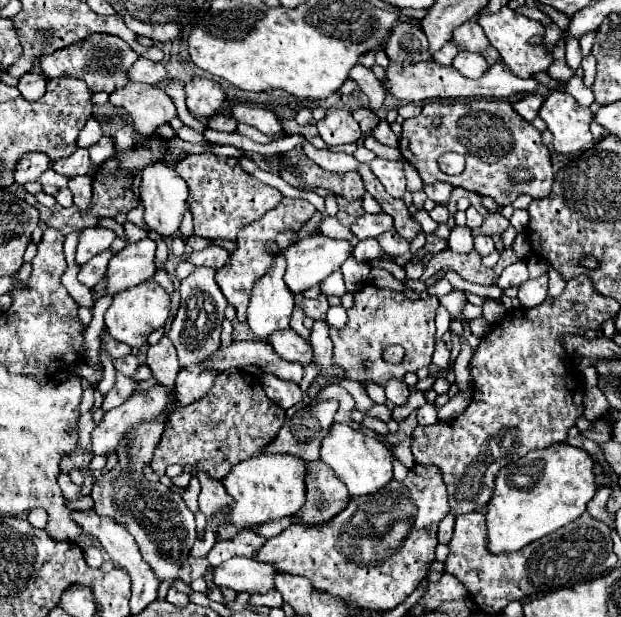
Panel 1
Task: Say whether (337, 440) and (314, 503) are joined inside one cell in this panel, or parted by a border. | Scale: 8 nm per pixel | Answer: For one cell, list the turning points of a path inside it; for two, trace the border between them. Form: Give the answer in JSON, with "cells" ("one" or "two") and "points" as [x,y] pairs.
{"cells":"two","points":[[320,459],[333,468],[335,474],[338,474],[338,477],[347,486],[352,497]]}

